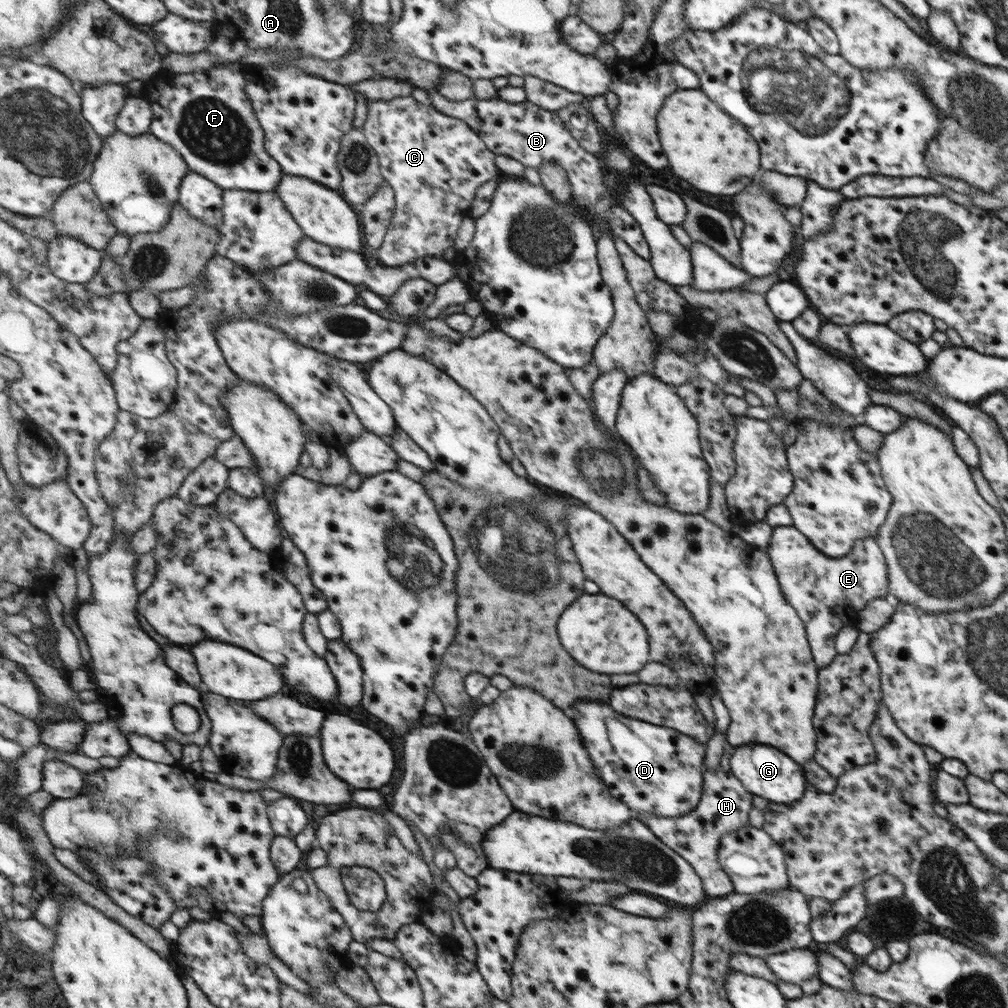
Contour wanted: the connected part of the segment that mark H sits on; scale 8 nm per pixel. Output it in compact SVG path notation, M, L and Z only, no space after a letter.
M718 765L712 770L702 770L702 796L693 811L673 818L648 814L643 822L667 848L674 849L683 860L690 863L691 868L702 879L707 897L725 896L733 891L733 886L719 863L718 844L723 835L748 824L752 800L753 793L738 778L721 772Z

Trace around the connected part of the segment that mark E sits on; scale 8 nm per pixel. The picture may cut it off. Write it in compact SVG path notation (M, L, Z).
M783 525L772 528L765 551L769 554L770 563L777 574L783 595L805 625L806 640L810 642L815 665L819 665L819 669L827 667L827 664L837 656L834 639L839 630L849 625L857 627L859 612L863 611L871 599L887 598L886 588L889 587L889 575L887 575L887 564L881 549L873 537L867 537L855 542L853 550L845 556L828 557L825 553L819 552L798 529L791 525Z

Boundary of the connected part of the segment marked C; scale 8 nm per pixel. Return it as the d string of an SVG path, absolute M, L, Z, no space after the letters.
M410 96L390 100L369 99L363 131L379 157L382 176L391 184L396 198L396 211L385 241L376 251L379 264L399 267L427 256L442 258L445 250L456 243L463 220L471 216L471 204L477 197L477 189L497 178L496 152L491 152L486 141L467 121L439 112L433 104L421 104Z

